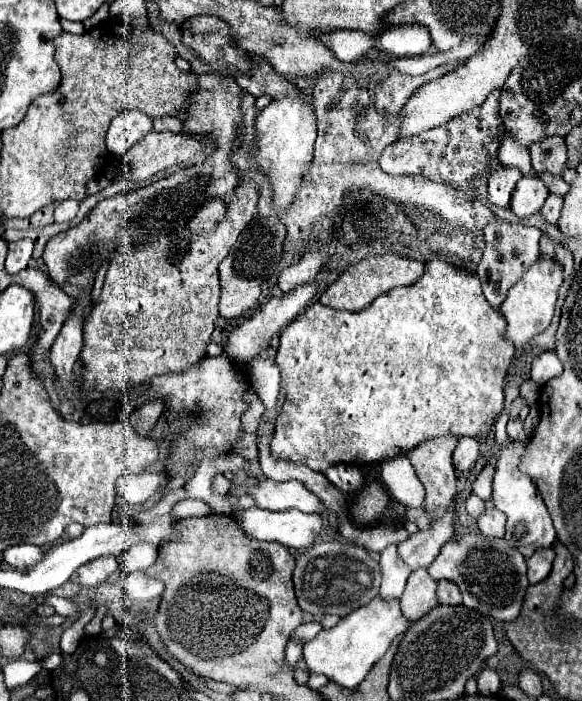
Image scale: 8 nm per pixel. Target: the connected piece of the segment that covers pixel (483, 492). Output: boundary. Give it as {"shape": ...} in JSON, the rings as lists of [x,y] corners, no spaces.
{"shape":[[[485,465],[485,469],[477,475],[477,479],[473,481],[473,493],[479,495],[481,499],[489,499],[491,497],[491,479],[495,473],[495,465]]]}

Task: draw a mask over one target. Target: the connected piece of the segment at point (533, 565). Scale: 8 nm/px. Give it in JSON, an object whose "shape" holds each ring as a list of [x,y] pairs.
{"shape":[[[539,549],[533,557],[527,559],[527,577],[531,585],[541,583],[549,577],[553,569],[553,559],[555,559],[555,553],[551,549]]]}

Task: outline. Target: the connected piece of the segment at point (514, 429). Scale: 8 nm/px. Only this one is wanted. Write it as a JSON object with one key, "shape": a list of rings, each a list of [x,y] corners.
{"shape":[[[511,421],[511,423],[507,423],[507,435],[509,435],[509,441],[523,441],[525,439],[525,427],[523,427],[523,423],[521,421]]]}

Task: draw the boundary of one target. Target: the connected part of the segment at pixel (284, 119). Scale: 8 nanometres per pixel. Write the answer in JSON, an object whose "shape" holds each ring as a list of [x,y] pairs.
{"shape":[[[305,85],[299,97],[273,99],[255,119],[257,127],[257,149],[253,151],[253,165],[261,167],[273,183],[273,201],[279,209],[285,209],[295,191],[301,185],[301,179],[313,159],[313,147],[317,137],[317,115],[311,95],[311,85]]]}

